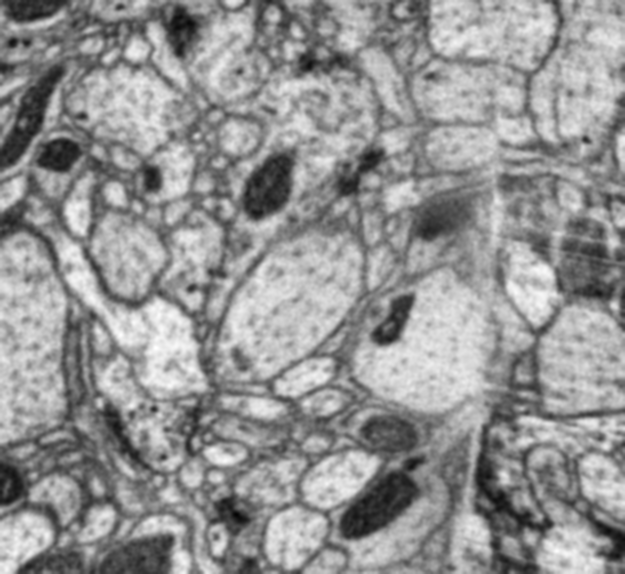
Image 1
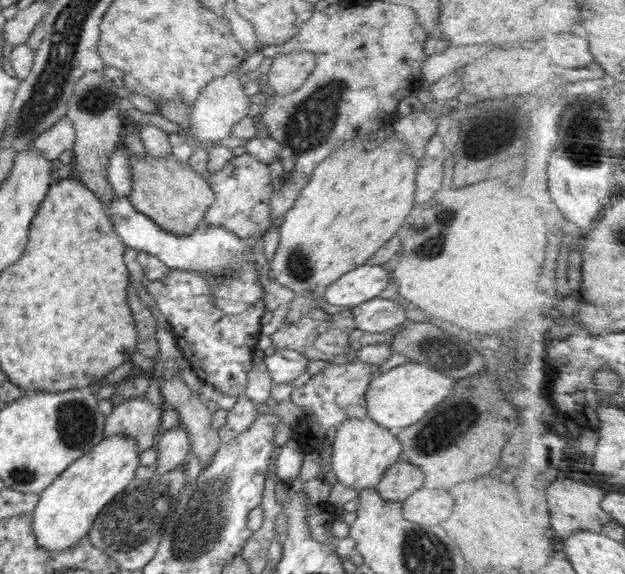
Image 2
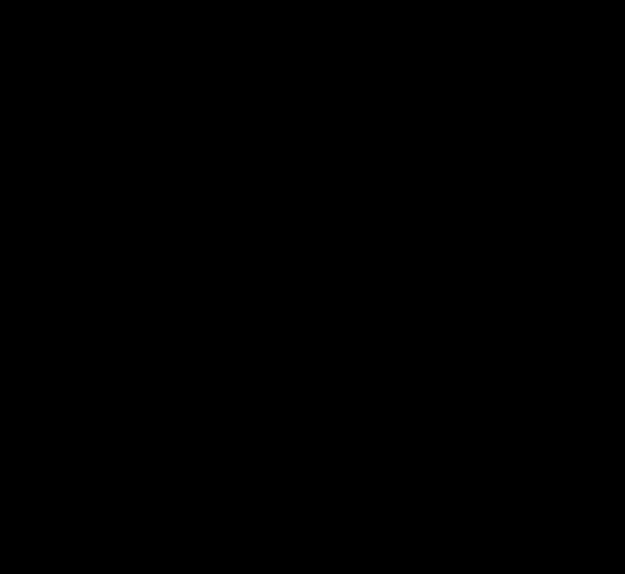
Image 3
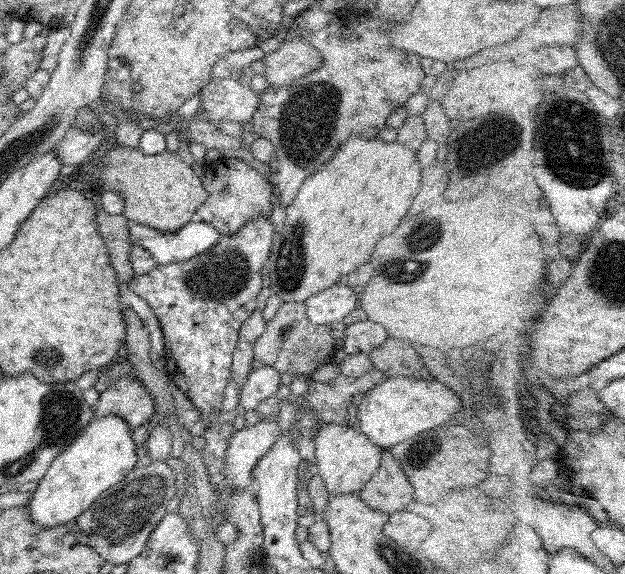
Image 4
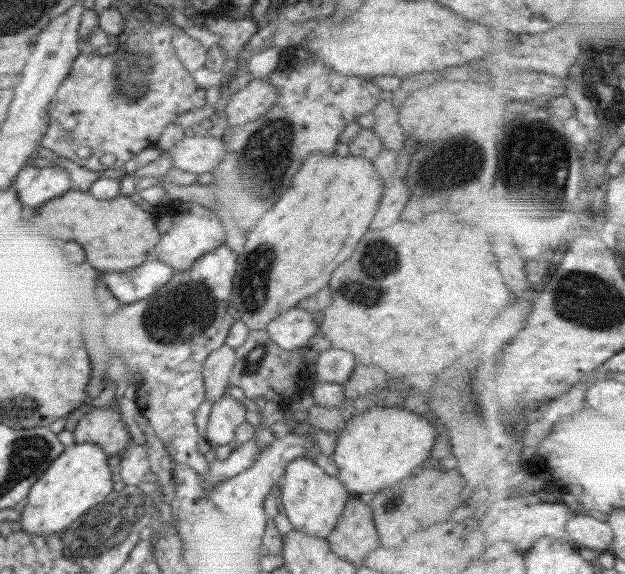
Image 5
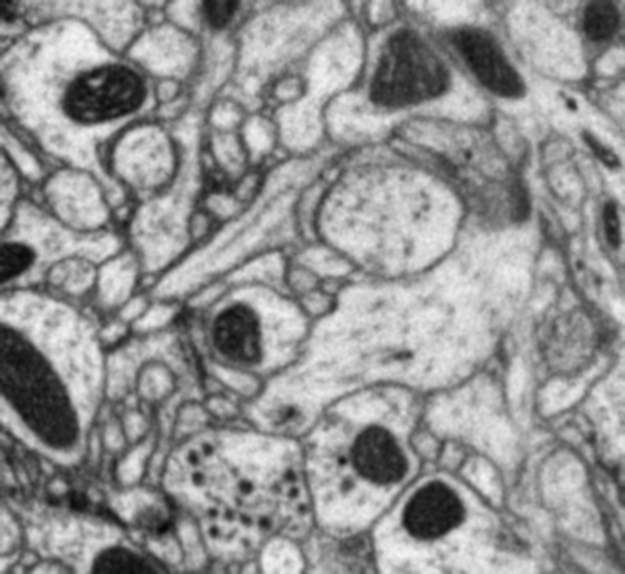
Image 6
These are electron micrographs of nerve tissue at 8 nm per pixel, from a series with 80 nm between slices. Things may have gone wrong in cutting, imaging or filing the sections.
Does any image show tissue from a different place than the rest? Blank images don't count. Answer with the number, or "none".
6

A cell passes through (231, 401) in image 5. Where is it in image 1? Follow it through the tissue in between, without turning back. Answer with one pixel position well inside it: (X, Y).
(223, 455)

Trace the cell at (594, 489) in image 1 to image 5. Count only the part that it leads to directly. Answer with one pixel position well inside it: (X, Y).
(615, 399)

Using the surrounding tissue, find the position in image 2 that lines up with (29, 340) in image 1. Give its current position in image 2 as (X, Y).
(91, 279)

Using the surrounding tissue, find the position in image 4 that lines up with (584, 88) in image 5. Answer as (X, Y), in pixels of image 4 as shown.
(604, 59)

